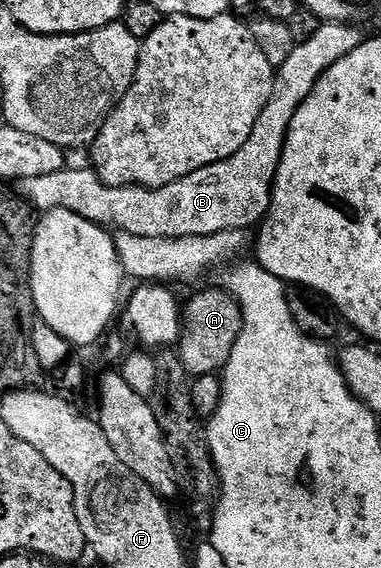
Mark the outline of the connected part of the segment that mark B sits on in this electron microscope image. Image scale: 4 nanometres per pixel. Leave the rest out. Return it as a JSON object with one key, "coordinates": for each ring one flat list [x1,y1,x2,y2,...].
{"coordinates":[[329,22,320,25,309,40,295,45,293,52,289,52,289,60,276,69,273,96,269,96,269,104,265,104,261,116,257,116,257,124,253,124,249,140,245,140,245,144,241,144,241,148,225,160,209,164,156,190,144,186,106,186,95,175,94,169,64,168,49,172,49,176,18,179,18,193,36,211,68,210,120,234,146,238,192,238,230,230,250,231,250,226,255,228,262,223,271,206,271,189,283,155,289,124,293,124,297,108,301,108,309,92,313,92,317,80,321,80,329,67,337,64,341,56,349,56,349,52,359,46,361,35,353,27,351,24]]}

